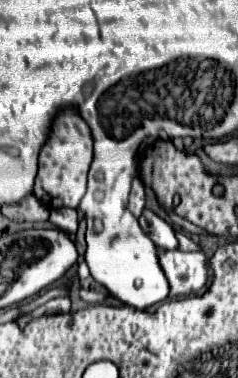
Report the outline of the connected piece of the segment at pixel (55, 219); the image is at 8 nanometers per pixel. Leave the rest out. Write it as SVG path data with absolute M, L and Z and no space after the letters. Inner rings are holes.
M52 208L50 211L49 222L67 233L75 234L77 232L79 220L75 209Z

